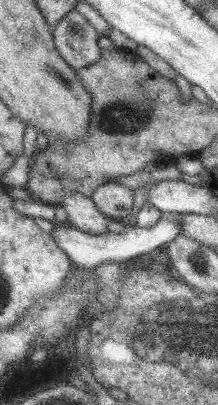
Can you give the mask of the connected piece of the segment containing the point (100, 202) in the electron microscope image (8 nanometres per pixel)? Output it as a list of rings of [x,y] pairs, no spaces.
[[[113,182],[99,186],[90,198],[101,214],[114,220],[123,221],[133,207],[133,191]]]

